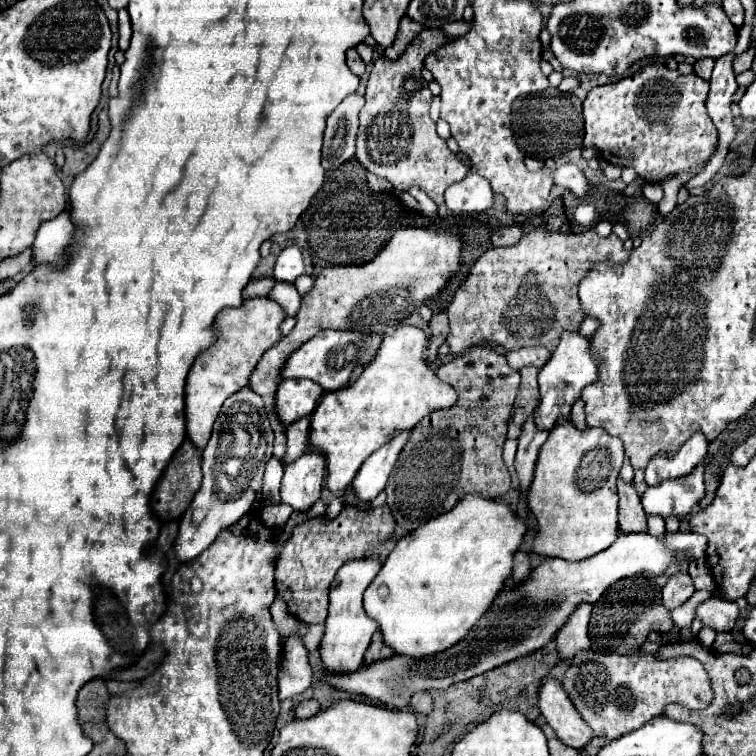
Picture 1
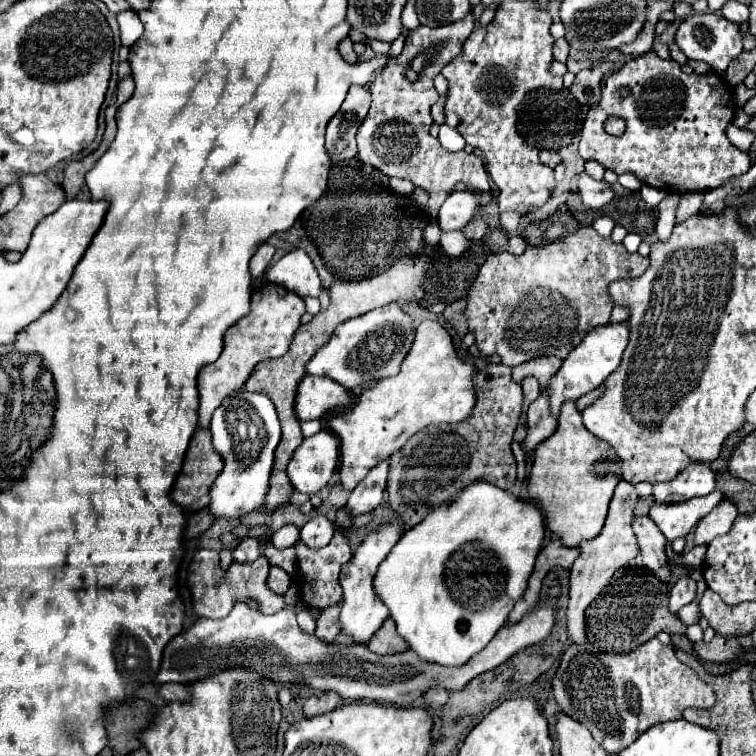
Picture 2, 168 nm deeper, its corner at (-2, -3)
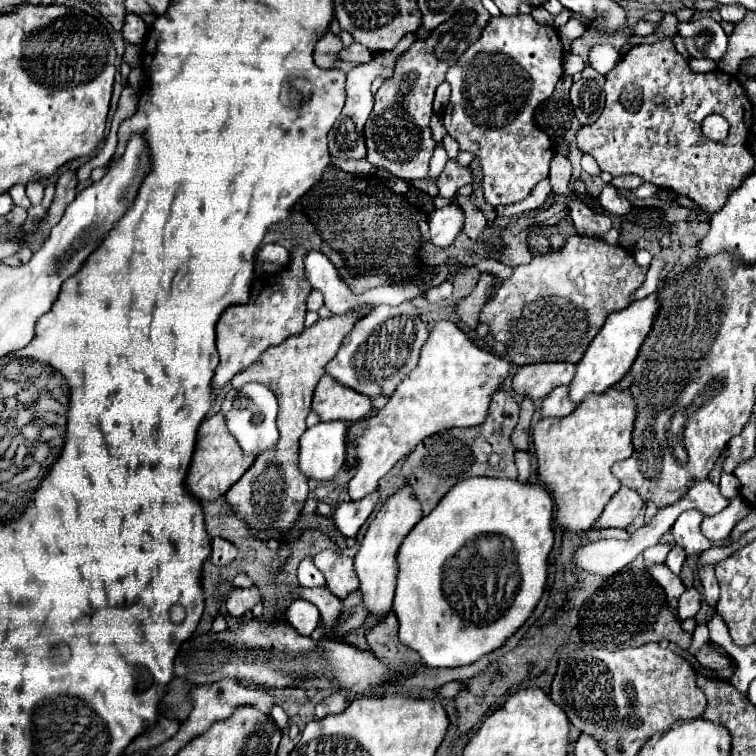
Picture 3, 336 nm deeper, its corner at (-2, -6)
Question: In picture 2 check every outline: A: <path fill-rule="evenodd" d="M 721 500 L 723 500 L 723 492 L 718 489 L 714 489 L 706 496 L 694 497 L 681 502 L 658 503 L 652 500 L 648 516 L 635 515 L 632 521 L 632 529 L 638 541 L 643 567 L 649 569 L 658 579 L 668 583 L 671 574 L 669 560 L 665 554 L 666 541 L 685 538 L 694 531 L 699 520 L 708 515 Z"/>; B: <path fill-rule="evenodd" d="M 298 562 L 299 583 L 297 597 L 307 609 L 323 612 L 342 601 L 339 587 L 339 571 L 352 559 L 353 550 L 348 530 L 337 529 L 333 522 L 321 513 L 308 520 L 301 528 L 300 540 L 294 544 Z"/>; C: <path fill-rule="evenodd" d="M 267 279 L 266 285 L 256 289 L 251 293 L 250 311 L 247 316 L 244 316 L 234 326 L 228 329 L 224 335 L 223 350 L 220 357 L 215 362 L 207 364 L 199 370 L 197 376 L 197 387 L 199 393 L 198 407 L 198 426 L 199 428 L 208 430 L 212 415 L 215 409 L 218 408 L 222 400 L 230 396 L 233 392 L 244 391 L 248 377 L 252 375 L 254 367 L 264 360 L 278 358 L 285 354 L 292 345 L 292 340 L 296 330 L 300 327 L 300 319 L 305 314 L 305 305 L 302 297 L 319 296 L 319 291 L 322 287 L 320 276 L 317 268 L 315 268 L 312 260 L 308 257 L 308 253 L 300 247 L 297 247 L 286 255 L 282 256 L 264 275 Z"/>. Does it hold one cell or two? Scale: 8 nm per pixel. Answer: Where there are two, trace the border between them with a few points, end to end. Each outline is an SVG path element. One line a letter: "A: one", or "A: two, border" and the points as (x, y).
A: two, border (647, 516), (656, 527), (667, 539)
B: two, border (336, 528), (331, 540), (322, 547), (314, 548), (300, 540)
C: two, border (268, 282), (281, 284), (301, 297)

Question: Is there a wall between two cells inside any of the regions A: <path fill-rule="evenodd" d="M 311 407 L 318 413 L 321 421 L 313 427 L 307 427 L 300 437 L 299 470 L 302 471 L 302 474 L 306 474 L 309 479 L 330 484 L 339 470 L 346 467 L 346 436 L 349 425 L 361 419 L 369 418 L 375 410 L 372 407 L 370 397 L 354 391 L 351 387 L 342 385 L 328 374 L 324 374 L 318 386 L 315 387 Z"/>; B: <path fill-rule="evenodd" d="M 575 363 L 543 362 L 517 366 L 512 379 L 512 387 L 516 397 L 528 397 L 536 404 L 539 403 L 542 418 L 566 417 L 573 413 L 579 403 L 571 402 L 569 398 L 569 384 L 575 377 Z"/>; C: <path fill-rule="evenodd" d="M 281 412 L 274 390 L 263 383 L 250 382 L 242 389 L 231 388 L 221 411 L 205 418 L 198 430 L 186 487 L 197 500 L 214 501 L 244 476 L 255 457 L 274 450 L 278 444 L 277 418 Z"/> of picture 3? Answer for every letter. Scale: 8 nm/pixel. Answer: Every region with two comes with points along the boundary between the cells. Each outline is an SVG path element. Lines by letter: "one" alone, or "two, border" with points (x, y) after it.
A: two, border (321, 420), (338, 419), (345, 420), (349, 424)
B: two, border (568, 385), (556, 386), (539, 403)
C: two, border (220, 411), (225, 417), (229, 432), (237, 441), (241, 450), (254, 457)

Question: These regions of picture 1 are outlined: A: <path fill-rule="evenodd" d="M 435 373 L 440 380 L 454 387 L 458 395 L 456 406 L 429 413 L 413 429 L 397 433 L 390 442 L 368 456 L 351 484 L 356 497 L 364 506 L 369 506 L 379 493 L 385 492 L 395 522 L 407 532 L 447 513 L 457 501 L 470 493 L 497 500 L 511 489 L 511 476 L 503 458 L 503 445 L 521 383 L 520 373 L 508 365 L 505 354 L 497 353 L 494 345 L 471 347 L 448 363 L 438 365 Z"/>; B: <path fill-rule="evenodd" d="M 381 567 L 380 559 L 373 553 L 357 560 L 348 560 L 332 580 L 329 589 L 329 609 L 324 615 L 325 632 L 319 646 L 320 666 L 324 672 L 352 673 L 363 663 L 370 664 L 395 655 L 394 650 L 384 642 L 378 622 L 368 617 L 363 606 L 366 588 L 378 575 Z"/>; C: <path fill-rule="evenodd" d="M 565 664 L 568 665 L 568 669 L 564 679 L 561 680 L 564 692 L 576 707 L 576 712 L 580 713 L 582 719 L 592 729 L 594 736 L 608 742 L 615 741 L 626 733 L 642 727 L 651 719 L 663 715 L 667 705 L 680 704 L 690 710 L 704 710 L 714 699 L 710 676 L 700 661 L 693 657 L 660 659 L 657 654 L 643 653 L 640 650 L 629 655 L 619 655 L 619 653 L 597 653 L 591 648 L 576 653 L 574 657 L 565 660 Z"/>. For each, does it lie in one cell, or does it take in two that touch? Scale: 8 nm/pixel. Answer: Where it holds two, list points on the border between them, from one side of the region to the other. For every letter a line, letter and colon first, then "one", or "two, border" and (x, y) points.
A: two, border (411, 430), (399, 450), (383, 491)
B: two, border (379, 630), (371, 637), (364, 653), (363, 662)
C: one

